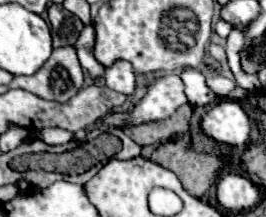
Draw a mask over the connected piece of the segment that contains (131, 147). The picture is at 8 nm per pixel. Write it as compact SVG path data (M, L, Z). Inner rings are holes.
M114 128L114 135L119 136L122 142L122 148L115 155L120 160L128 160L141 155L141 147L130 139L121 128Z

